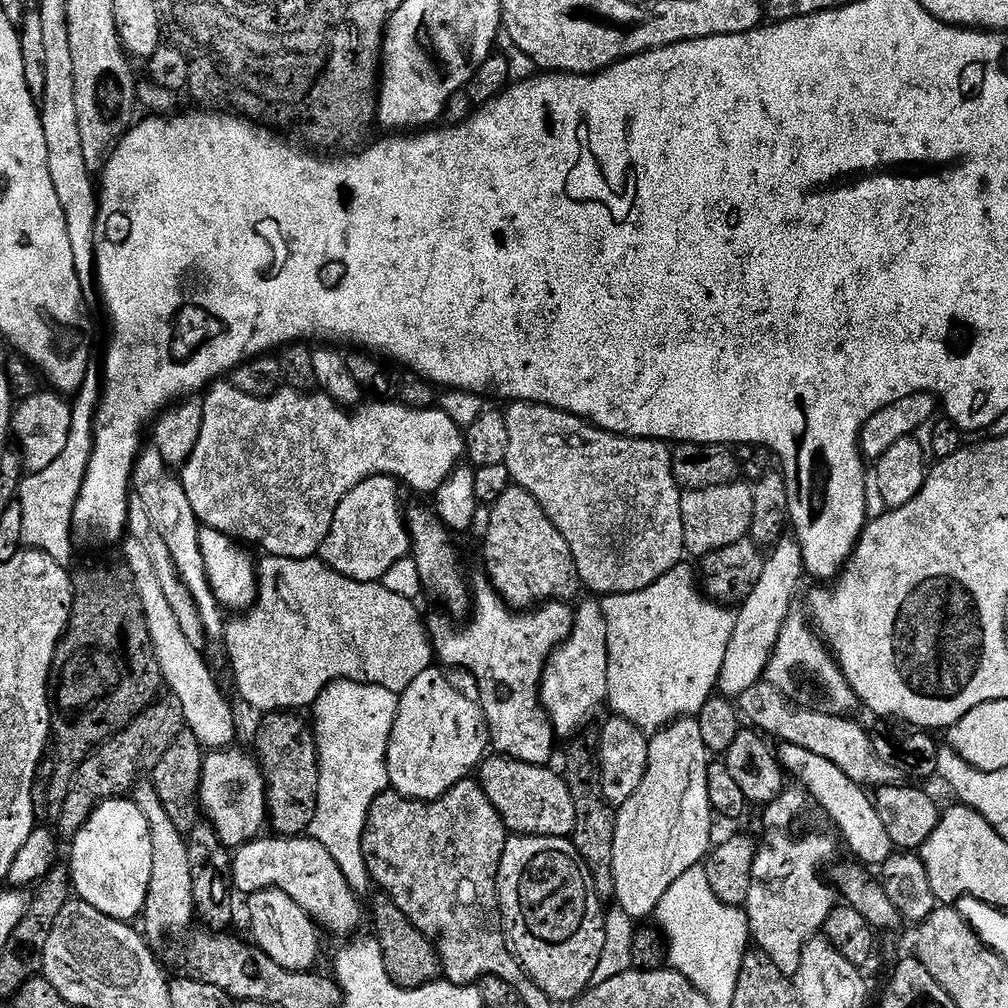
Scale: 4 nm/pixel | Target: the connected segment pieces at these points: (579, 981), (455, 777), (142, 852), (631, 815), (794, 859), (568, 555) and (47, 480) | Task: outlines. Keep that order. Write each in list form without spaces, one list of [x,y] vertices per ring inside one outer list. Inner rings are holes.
[[[509,835],[496,879],[500,914],[506,939],[521,964],[541,990],[554,1002],[579,1001],[588,991],[606,943],[605,905],[596,892],[596,877],[590,874],[582,854],[571,839],[563,836]]]
[[[439,667],[426,669],[410,686],[399,693],[400,705],[394,722],[392,737],[388,743],[388,782],[391,791],[408,800],[439,800],[458,782],[469,779],[479,769],[490,752],[488,723],[484,709],[475,699],[459,692],[442,673]]]
[[[117,798],[102,802],[72,837],[70,847],[70,884],[75,895],[94,906],[94,910],[102,910],[102,914],[110,918],[125,922],[135,921],[135,916],[137,919],[144,911],[144,903],[150,890],[150,870],[154,866],[154,850],[150,850],[150,826],[142,810],[138,810],[135,799]]]
[[[681,718],[659,729],[648,741],[648,765],[642,778],[642,786],[625,804],[619,805],[614,830],[614,858],[612,877],[614,878],[615,903],[642,922],[655,913],[662,902],[666,890],[677,882],[682,874],[699,865],[709,855],[713,847],[712,820],[714,813],[710,806],[710,794],[706,794],[706,774],[710,763],[710,753],[706,742],[702,742],[699,719]]]
[[[772,832],[765,838],[764,844],[762,843],[756,849],[756,857],[754,858],[754,866],[752,867],[752,884],[748,887],[748,903],[746,911],[749,918],[749,930],[751,932],[751,939],[754,941],[755,947],[761,948],[761,953],[768,956],[775,966],[778,966],[782,973],[791,978],[796,977],[798,974],[798,966],[802,966],[802,950],[806,950],[806,946],[811,940],[817,939],[821,935],[826,918],[830,918],[832,909],[837,907],[838,896],[834,891],[833,885],[822,875],[820,877],[820,867],[824,864],[824,859],[827,856],[832,856],[836,852],[836,844],[828,836],[800,836],[795,840],[792,836],[787,836],[784,832]]]
[[[511,486],[491,505],[490,511],[488,529],[484,532],[483,571],[488,583],[509,608],[528,610],[550,600],[572,602],[581,595],[582,585],[574,554],[534,494]]]
[[[89,367],[83,384],[72,400],[69,441],[62,453],[45,470],[25,475],[20,484],[18,511],[22,514],[22,534],[25,547],[44,552],[62,565],[69,565],[74,541],[72,518],[82,482],[85,480],[89,458],[93,454],[96,412],[100,407],[102,376],[97,367]]]

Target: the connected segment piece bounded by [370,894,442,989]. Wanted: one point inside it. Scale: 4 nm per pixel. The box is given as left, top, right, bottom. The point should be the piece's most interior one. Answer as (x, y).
(412, 961)

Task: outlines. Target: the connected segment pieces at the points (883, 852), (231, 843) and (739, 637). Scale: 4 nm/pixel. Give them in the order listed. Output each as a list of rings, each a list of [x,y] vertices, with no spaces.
[[[780,744],[778,748],[780,764],[789,777],[797,776],[799,785],[809,797],[820,795],[820,804],[830,819],[836,820],[836,828],[844,835],[848,848],[855,859],[864,866],[881,866],[894,853],[890,834],[886,834],[886,825],[878,818],[876,801],[861,785],[855,784],[834,762],[826,762],[826,758],[818,758],[818,754],[810,754],[810,750],[802,750],[802,746]]]
[[[236,746],[209,751],[204,757],[200,783],[200,807],[218,838],[229,850],[241,848],[265,831],[268,820],[268,786],[260,762],[251,751],[239,752]]]
[[[785,538],[767,553],[765,569],[758,584],[743,598],[736,612],[734,634],[726,646],[726,659],[722,662],[718,681],[719,695],[724,698],[738,698],[750,690],[750,686],[765,679],[768,663],[776,649],[782,626],[794,611],[792,603],[796,600],[796,591],[800,588],[800,579],[805,579],[804,559],[800,541],[796,538]]]

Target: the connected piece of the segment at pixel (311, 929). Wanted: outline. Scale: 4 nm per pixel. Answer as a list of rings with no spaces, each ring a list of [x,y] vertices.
[[[264,888],[260,892],[251,893],[247,900],[248,924],[252,927],[251,939],[256,947],[286,970],[306,972],[317,967],[321,933],[316,921],[306,910],[302,910],[302,906],[298,906],[298,902],[294,902],[294,898],[290,898],[290,894],[277,888]]]

